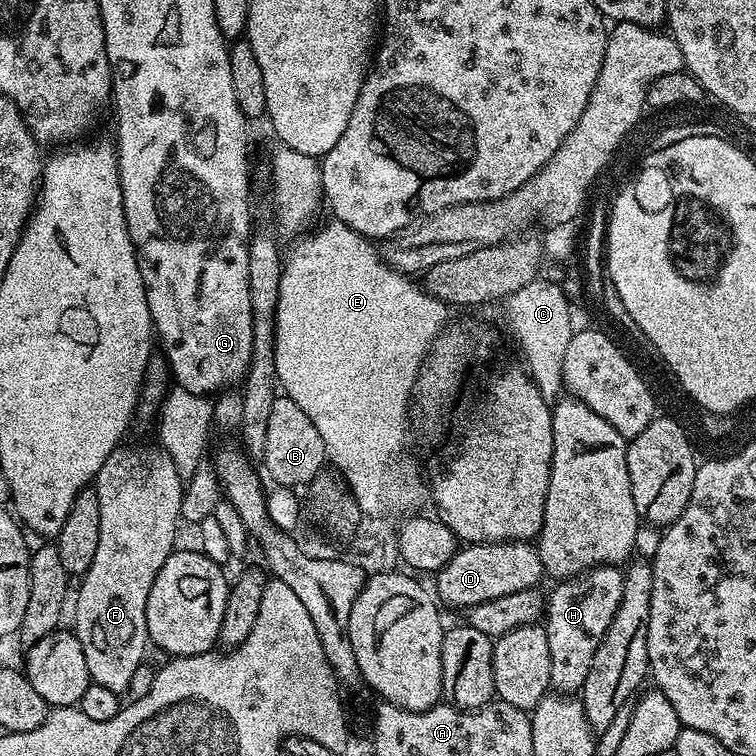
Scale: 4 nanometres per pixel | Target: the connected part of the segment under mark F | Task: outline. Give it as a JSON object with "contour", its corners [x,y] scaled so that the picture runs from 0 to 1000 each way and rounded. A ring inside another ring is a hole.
{"contour":[[[165,586],[163,590],[153,593],[146,601],[146,606],[140,606],[140,611],[135,611],[135,622],[130,622],[127,634],[124,636],[124,644],[127,652],[130,653],[130,680],[132,681],[132,694],[130,696],[130,729],[124,731],[124,743],[119,743],[119,754],[114,754],[108,766],[104,769],[106,779],[99,779],[98,783],[98,799],[101,794],[101,827],[98,827],[98,835],[103,849],[108,849],[108,865],[114,865],[114,881],[116,882],[116,893],[119,896],[120,903],[128,905],[130,907],[140,907],[140,913],[151,913],[155,918],[168,917],[169,909],[172,907],[172,897],[177,893],[177,886],[183,886],[185,878],[192,877],[193,868],[190,868],[190,856],[197,856],[198,848],[196,845],[196,835],[193,833],[193,791],[198,786],[198,775],[204,775],[204,765],[209,765],[209,754],[214,754],[214,743],[220,743],[220,738],[229,728],[234,724],[233,720],[233,697],[241,693],[238,671],[241,669],[245,636],[239,635],[235,630],[235,624],[231,620],[230,612],[225,608],[225,602],[222,602],[214,591],[204,590],[200,593],[196,587],[169,587]]]}

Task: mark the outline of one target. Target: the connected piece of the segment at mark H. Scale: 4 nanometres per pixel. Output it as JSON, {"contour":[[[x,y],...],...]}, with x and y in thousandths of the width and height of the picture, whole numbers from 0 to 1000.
{"contour":[[[795,746],[792,751],[779,751],[766,762],[742,766],[741,772],[722,788],[722,803],[717,829],[728,849],[728,902],[729,914],[735,918],[762,918],[771,911],[775,892],[786,881],[786,865],[796,854],[807,823],[823,796],[824,755],[812,746]]]}

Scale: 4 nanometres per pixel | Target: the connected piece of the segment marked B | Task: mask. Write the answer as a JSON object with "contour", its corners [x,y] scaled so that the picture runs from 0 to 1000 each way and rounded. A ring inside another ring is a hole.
{"contour":[[[366,522],[362,538],[357,542],[357,558],[352,562],[352,595],[347,604],[349,619],[361,642],[373,646],[396,647],[396,640],[411,642],[431,619],[431,604],[426,590],[426,574],[410,558],[399,537],[381,524]]]}

